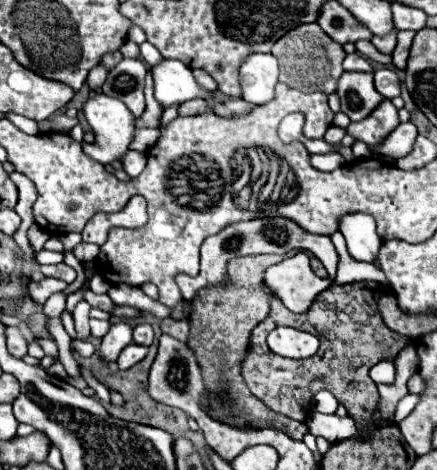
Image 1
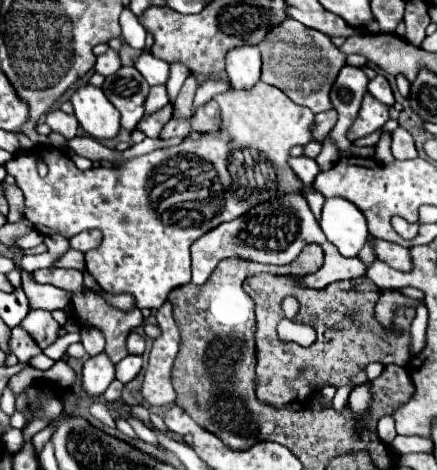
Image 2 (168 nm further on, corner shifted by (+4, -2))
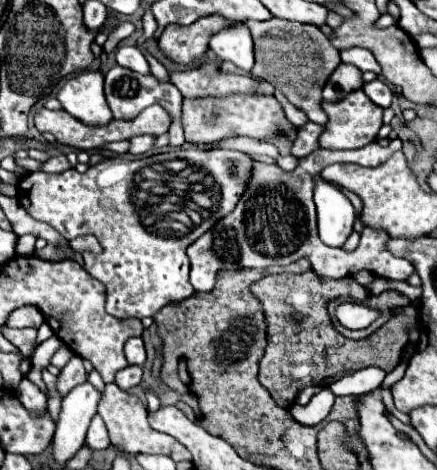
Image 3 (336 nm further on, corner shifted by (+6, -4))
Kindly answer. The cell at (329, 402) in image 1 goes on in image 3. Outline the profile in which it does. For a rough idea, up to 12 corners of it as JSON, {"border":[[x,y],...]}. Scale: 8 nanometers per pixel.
{"border":[[367,366],[343,376],[329,388],[336,396],[377,390],[385,372]]}

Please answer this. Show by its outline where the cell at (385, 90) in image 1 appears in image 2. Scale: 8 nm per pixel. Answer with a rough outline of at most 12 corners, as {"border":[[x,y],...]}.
{"border":[[381,74],[369,82],[369,94],[379,102],[395,102],[387,78]]}

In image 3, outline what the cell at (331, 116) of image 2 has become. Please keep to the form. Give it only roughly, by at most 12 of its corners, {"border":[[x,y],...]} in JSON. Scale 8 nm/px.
{"border":[[307,122],[299,128],[291,156],[303,158],[319,144],[323,126]]}

